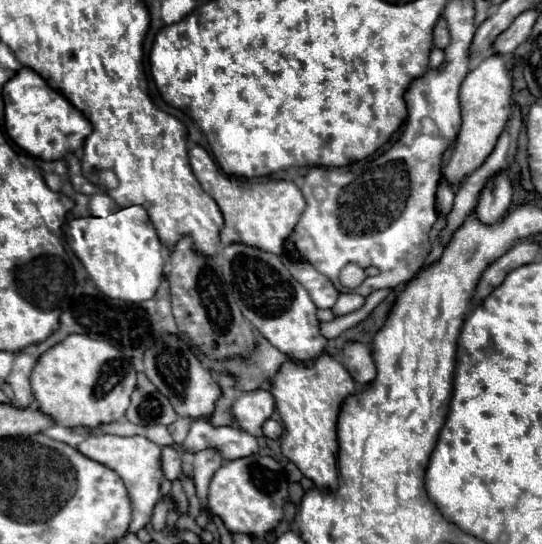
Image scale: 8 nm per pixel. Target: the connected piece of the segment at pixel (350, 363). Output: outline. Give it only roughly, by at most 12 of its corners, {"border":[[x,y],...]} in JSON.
{"border":[[348,341],[340,361],[360,385],[376,377],[364,343]]}

